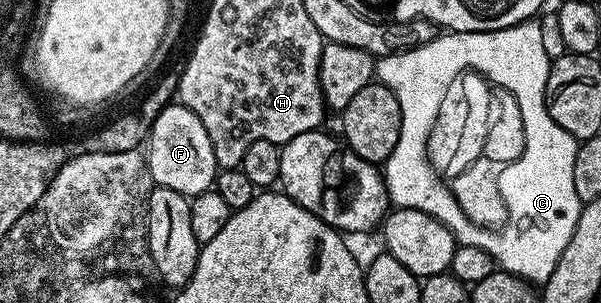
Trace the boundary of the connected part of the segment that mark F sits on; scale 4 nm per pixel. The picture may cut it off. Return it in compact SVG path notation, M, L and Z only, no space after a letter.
M169 104L161 115L157 115L145 145L145 156L152 182L160 189L177 191L190 199L208 192L215 184L217 166L213 143L209 143L209 131L205 131L201 119L197 119L197 115L184 105Z

